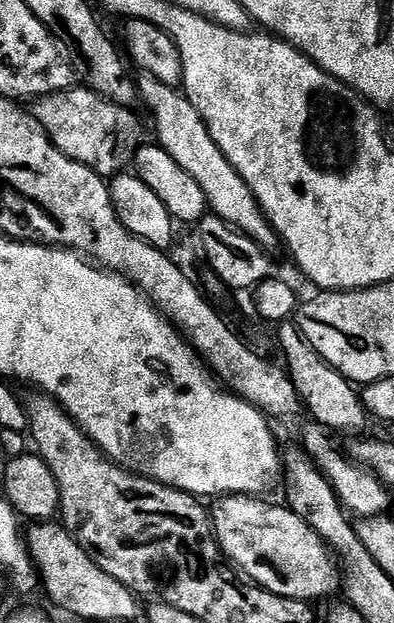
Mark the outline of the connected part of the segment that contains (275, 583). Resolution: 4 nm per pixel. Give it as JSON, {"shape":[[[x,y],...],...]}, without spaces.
{"shape":[[[229,495],[211,506],[212,531],[225,558],[249,582],[279,597],[316,603],[319,597],[328,597],[335,589],[337,592],[342,573],[323,539],[283,504],[266,505],[262,501],[265,500]]]}

